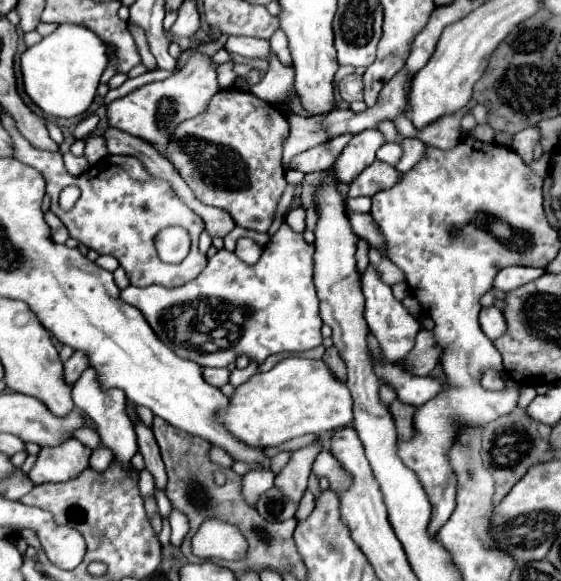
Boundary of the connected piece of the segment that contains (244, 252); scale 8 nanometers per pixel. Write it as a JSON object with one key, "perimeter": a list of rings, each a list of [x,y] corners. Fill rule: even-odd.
{"perimeter":[[[240,238],[238,244],[236,244],[234,254],[236,254],[242,262],[246,262],[246,264],[256,264],[258,258],[262,256],[262,250],[264,250],[264,248],[262,248],[258,242],[254,242],[252,238]]]}

